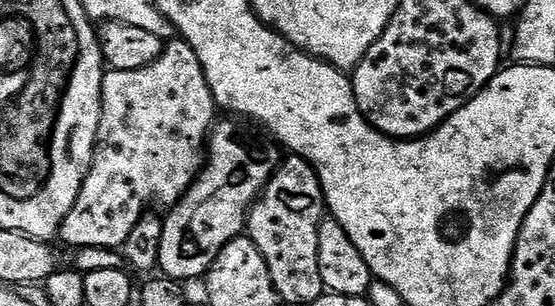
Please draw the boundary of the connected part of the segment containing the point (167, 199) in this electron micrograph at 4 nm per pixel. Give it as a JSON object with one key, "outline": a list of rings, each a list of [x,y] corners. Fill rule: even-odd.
{"outline":[[[181,38],[169,41],[160,58],[140,70],[107,71],[102,78],[102,113],[94,161],[76,198],[76,206],[68,210],[60,226],[60,240],[71,244],[70,248],[74,250],[84,247],[118,250],[132,226],[136,226],[138,219],[153,205],[150,204],[153,200],[159,200],[165,206],[177,204],[206,162],[206,145],[216,120],[214,112],[214,95],[204,78],[200,58],[196,58],[192,46]]]}

